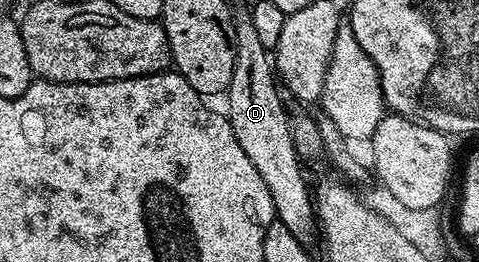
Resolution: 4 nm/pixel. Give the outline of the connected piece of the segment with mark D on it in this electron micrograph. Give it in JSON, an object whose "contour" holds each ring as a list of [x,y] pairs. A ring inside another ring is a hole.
{"contour":[[[249,19],[237,21],[234,49],[236,66],[228,89],[228,119],[236,134],[236,142],[240,142],[244,154],[248,154],[252,166],[256,166],[256,174],[264,178],[264,186],[268,186],[268,194],[272,194],[276,219],[284,222],[284,226],[288,226],[302,244],[309,245],[310,239],[316,236],[316,200],[312,188],[306,185],[306,176],[302,173],[303,161],[294,147],[292,120],[286,117],[286,108],[282,105],[283,93],[276,83],[271,53],[260,43],[256,26],[252,26]]]}

